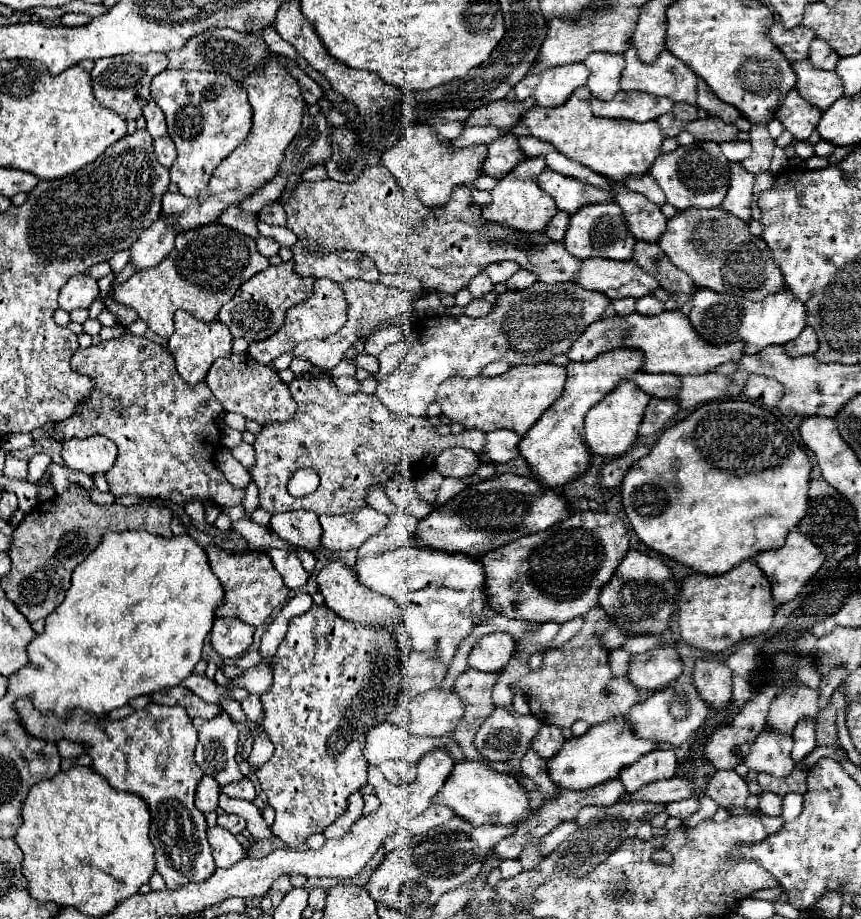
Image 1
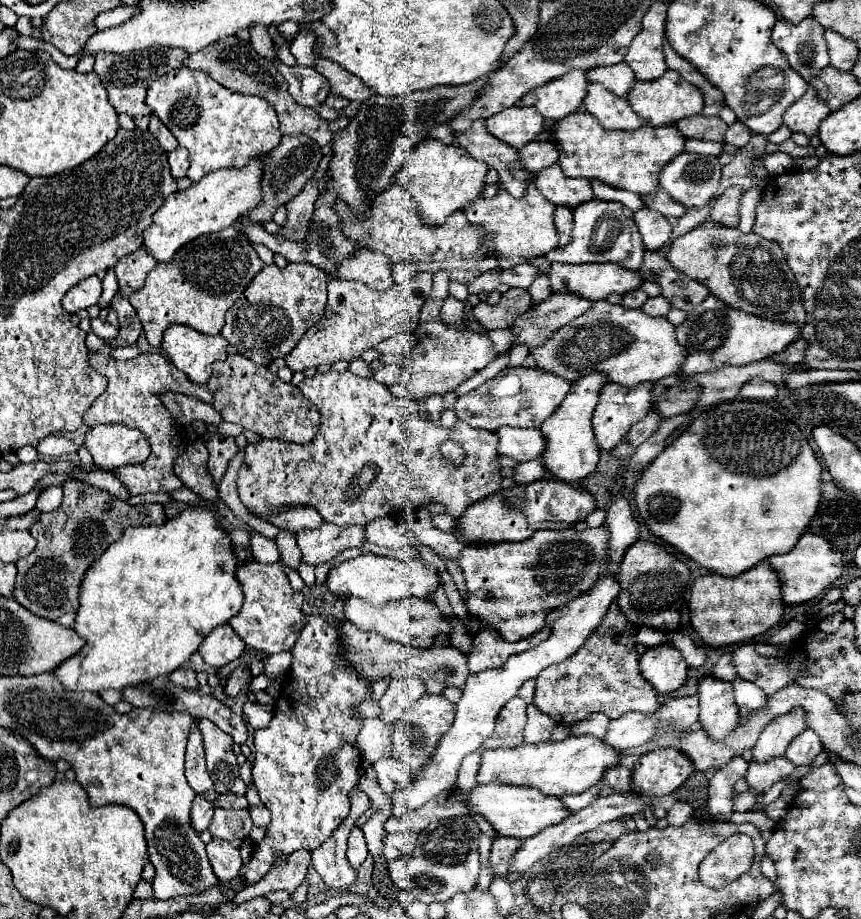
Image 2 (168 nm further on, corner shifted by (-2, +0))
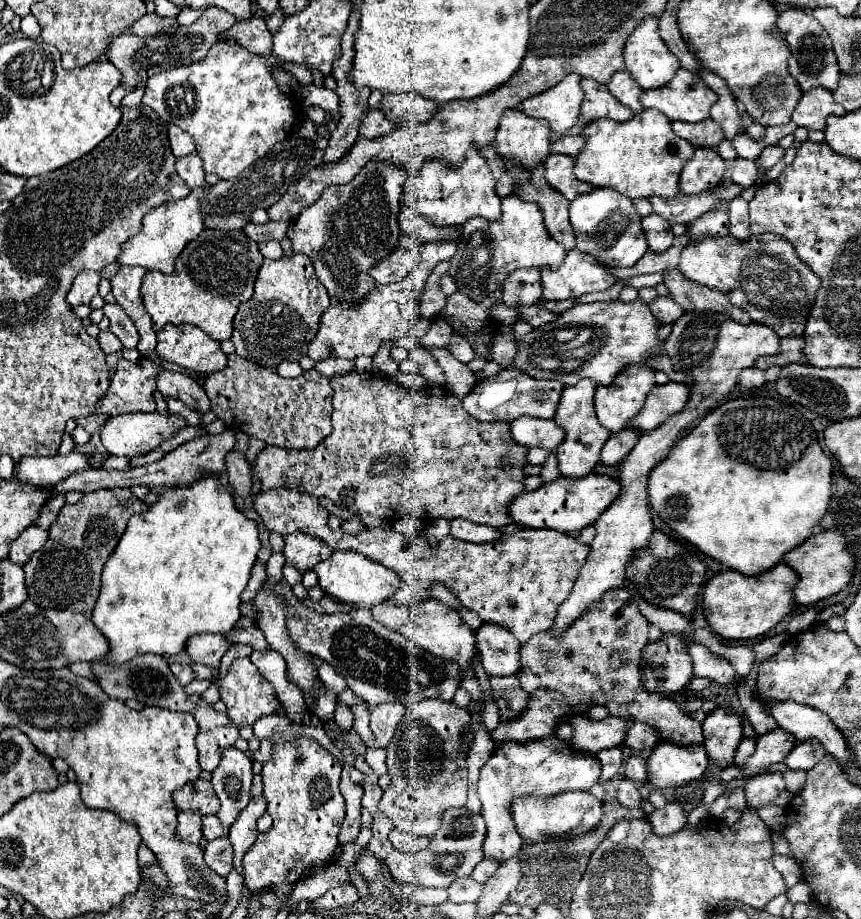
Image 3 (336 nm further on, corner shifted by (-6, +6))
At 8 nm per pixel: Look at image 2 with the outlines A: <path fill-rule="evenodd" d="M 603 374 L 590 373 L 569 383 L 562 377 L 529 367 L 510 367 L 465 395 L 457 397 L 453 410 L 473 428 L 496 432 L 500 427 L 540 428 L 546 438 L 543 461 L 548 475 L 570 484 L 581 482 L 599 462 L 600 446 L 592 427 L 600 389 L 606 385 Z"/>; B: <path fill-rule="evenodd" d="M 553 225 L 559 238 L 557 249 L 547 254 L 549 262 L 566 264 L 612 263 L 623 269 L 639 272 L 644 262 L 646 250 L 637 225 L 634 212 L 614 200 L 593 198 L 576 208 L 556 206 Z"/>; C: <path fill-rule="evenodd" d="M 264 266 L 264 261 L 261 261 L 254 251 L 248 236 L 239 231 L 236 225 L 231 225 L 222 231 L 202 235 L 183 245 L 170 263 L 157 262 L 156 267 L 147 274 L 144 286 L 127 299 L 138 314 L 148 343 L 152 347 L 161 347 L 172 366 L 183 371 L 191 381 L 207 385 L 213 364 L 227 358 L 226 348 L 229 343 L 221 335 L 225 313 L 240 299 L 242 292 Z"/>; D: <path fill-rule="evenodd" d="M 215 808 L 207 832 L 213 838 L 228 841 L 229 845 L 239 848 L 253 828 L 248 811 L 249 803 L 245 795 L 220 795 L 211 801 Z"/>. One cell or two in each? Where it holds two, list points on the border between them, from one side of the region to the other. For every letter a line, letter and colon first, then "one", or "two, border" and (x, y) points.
A: two, border (571, 384), (564, 398), (541, 423), (540, 427)
B: two, border (573, 210), (570, 239), (566, 244), (558, 248)
C: two, border (220, 334), (205, 334), (191, 326), (173, 323), (161, 335), (161, 346)
D: two, border (215, 809), (221, 807), (230, 809), (245, 808), (247, 810)

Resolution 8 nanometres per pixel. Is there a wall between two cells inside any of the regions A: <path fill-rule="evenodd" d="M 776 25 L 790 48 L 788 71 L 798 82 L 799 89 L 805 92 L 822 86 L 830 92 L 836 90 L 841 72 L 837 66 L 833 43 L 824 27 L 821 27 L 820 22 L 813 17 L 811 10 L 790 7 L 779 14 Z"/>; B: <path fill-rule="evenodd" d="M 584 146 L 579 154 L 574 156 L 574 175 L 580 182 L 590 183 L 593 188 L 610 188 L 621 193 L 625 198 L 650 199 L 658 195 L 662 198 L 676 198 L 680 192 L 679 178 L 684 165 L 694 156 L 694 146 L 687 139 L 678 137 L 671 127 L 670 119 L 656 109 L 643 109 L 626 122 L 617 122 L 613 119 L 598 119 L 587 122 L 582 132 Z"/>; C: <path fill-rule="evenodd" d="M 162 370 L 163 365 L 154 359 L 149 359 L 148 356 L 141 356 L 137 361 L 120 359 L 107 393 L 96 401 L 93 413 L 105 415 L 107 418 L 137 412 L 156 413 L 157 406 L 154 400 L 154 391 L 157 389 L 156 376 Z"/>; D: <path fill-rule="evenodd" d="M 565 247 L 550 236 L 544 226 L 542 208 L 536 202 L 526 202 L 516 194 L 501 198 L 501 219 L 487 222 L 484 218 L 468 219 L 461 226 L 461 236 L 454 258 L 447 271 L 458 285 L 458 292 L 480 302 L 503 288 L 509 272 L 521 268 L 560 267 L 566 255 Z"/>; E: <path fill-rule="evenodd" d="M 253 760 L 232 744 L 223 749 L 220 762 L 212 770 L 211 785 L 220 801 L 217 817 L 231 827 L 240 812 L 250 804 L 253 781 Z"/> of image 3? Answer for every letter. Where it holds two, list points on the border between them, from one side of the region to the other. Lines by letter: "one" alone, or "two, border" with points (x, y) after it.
A: one
B: one
C: one
D: one
E: one

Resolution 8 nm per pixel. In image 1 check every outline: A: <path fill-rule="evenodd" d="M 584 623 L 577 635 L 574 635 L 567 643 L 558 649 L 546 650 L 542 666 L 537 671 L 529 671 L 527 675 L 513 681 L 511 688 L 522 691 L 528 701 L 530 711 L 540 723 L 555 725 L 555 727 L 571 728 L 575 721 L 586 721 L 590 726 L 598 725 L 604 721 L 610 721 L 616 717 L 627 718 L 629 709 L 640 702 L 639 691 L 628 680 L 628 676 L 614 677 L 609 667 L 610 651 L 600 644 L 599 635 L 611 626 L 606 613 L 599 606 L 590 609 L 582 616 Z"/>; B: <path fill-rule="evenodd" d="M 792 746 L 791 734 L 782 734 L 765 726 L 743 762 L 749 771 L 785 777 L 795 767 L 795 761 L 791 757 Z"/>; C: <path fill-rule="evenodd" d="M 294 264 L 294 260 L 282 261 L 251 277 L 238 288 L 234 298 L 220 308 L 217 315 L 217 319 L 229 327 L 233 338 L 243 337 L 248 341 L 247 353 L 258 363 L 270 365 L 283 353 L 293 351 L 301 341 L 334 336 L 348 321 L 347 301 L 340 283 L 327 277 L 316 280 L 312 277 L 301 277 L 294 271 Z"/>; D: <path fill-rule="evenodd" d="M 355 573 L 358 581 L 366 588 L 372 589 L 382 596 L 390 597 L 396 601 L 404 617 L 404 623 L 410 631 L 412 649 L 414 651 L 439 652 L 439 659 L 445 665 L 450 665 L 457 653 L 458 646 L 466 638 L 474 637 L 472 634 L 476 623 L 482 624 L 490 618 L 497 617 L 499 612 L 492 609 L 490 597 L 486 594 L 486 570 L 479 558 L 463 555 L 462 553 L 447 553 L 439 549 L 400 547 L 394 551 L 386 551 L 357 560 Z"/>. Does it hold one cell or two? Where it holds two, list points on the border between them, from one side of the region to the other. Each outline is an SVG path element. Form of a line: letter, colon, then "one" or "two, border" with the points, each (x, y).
A: one
B: one
C: two, border (315, 280), (310, 294), (285, 313), (283, 321), (271, 335), (248, 343)
D: one

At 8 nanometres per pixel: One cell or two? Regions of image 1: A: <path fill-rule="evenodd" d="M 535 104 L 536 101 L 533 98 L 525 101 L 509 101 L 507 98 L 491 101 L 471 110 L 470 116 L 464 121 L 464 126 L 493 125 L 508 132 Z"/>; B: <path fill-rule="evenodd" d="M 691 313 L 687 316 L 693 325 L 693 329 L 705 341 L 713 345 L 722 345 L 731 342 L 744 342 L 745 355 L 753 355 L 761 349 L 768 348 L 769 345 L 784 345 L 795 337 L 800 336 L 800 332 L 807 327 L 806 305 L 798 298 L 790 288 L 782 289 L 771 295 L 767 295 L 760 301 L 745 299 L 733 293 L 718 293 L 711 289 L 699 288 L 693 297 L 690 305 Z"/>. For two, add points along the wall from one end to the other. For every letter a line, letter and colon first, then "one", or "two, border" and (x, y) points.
A: one
B: one

